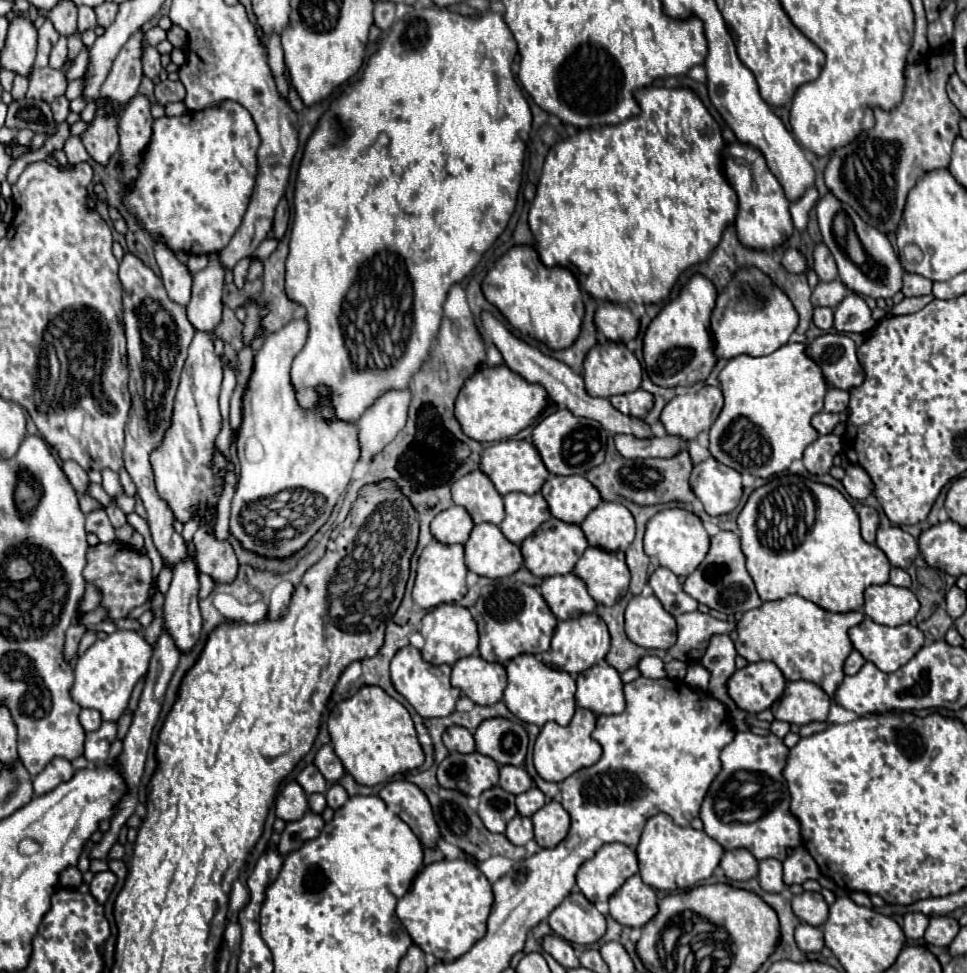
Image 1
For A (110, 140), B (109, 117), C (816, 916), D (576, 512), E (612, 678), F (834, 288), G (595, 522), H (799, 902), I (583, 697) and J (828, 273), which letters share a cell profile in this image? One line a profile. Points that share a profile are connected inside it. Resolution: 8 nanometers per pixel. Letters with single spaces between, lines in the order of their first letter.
A B
C H
D
E I
F
G
J

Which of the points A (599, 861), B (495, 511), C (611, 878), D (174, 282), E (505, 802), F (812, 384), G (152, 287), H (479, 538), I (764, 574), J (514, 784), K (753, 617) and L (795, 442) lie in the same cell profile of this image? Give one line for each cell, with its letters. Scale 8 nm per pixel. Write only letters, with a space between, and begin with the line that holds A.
A C
B
D
E
F L
G
H
I
J
K

